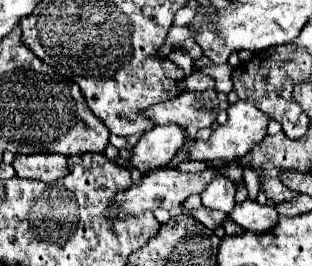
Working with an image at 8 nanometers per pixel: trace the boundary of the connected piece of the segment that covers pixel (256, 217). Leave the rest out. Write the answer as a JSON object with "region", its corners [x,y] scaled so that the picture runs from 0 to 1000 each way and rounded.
{"region":[[[785,748],[779,763],[753,771],[753,786],[734,801],[734,816],[779,861],[817,868],[817,876],[849,876],[869,868],[888,846],[894,801],[881,778],[862,771],[830,771],[824,756]]]}

